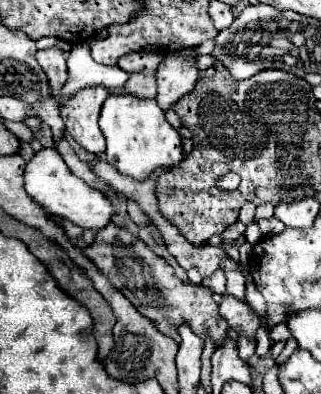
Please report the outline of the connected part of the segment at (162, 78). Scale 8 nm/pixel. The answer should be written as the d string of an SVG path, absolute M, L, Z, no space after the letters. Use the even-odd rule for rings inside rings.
M182 50L178 54L164 56L156 70L158 96L156 102L162 110L168 110L176 100L188 94L198 80L198 56L196 50Z

